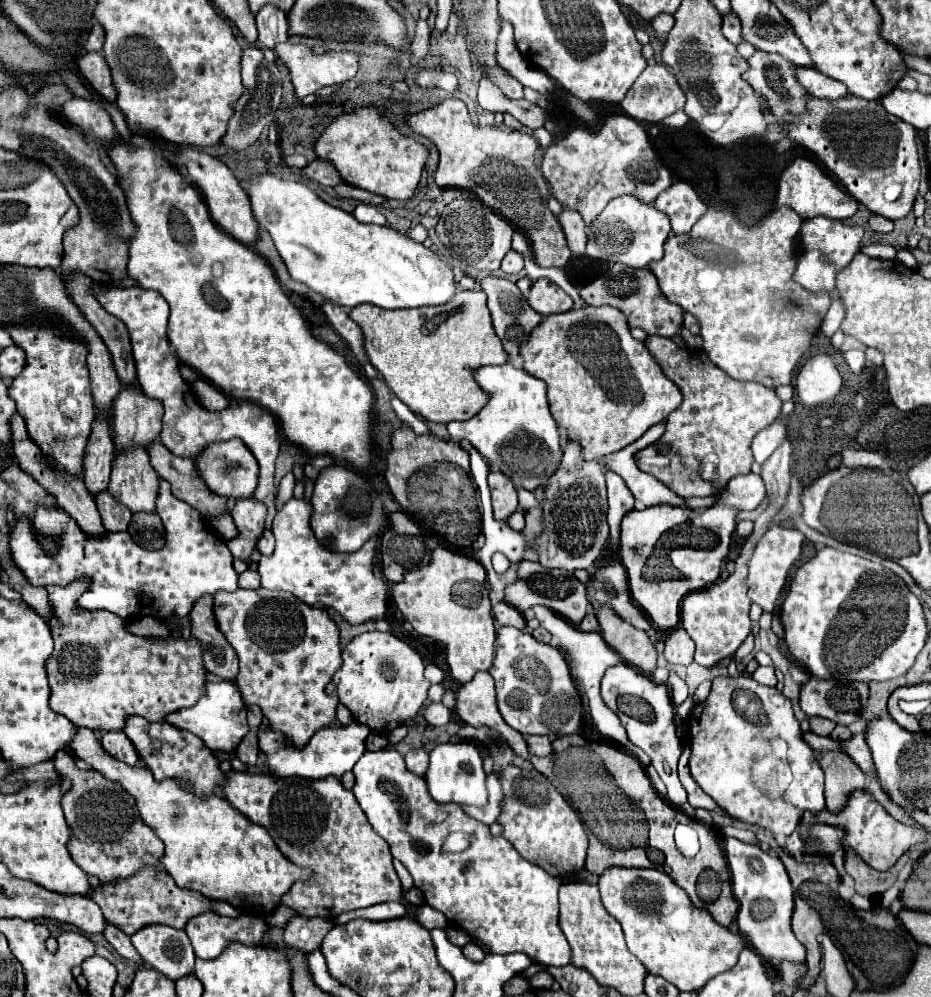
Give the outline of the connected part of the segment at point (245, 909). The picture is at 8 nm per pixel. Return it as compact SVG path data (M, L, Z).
M78 727L70 749L104 777L118 781L136 799L140 817L148 821L166 847L162 863L178 887L198 891L216 901L226 901L244 915L264 919L276 911L280 897L294 881L308 879L312 873L284 859L268 831L248 821L242 813L236 813L224 797L216 795L212 801L200 801L186 789L180 789L176 781L156 781L148 769L116 761L102 749L92 729Z

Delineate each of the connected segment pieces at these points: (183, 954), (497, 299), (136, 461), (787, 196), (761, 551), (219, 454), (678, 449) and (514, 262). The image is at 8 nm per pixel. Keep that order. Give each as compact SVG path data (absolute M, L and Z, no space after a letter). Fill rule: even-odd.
M146 925L130 939L144 959L144 965L160 971L168 979L178 981L192 973L196 955L186 931L168 925Z
M486 277L482 281L482 291L488 295L488 309L492 313L492 321L494 321L494 329L496 335L500 337L504 351L508 353L508 361L514 361L514 357L518 357L518 349L528 341L532 329L536 329L536 325L542 321L542 315L536 313L524 299L520 289L502 277Z
M132 449L114 455L108 491L132 513L156 509L160 477L150 463L146 449Z
M796 159L790 163L784 173L780 175L778 185L778 205L792 207L802 219L816 217L816 215L828 215L832 219L848 219L858 211L858 201L840 185L836 185L834 179L830 179L826 173L820 171L820 167L810 159Z
M772 525L758 541L754 555L748 563L748 585L750 585L750 599L758 603L764 611L772 613L776 609L776 601L786 583L788 569L800 557L802 541L804 541L804 535L798 529L788 529L782 525Z
M230 439L230 441L218 441L208 445L202 457L196 459L198 473L206 481L208 489L216 495L224 495L228 499L242 499L242 497L252 497L256 483L258 483L258 463L250 449L240 441L240 439Z
M656 335L646 337L644 343L664 375L680 387L682 405L668 415L666 433L660 437L660 443L648 445L642 459L636 455L636 465L660 479L680 497L708 497L732 477L750 471L750 465L754 463L750 443L760 429L780 417L782 401L776 397L774 389L764 387L762 383L730 377L720 367L712 365L702 349L686 351L686 347L680 347L672 339ZM706 453L718 455L712 483L706 483L700 477L700 461Z
M510 251L504 259L502 259L502 267L500 267L506 275L516 275L516 273L520 273L522 269L524 269L524 259L522 259L522 255L520 253L516 253L516 251Z

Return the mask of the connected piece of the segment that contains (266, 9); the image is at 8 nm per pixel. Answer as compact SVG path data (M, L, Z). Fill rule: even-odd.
M264 5L256 13L256 25L258 25L258 41L264 47L274 47L280 41L288 39L288 19L282 9L276 5Z

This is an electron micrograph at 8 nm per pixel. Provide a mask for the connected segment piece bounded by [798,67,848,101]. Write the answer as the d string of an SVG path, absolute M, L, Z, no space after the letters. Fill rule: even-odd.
M798 67L798 81L800 81L800 85L804 85L804 89L808 89L808 93L812 93L814 97L820 97L820 99L836 101L836 99L848 95L848 89L844 89L844 85L840 85L840 81L832 81L832 77L824 75L816 69Z

